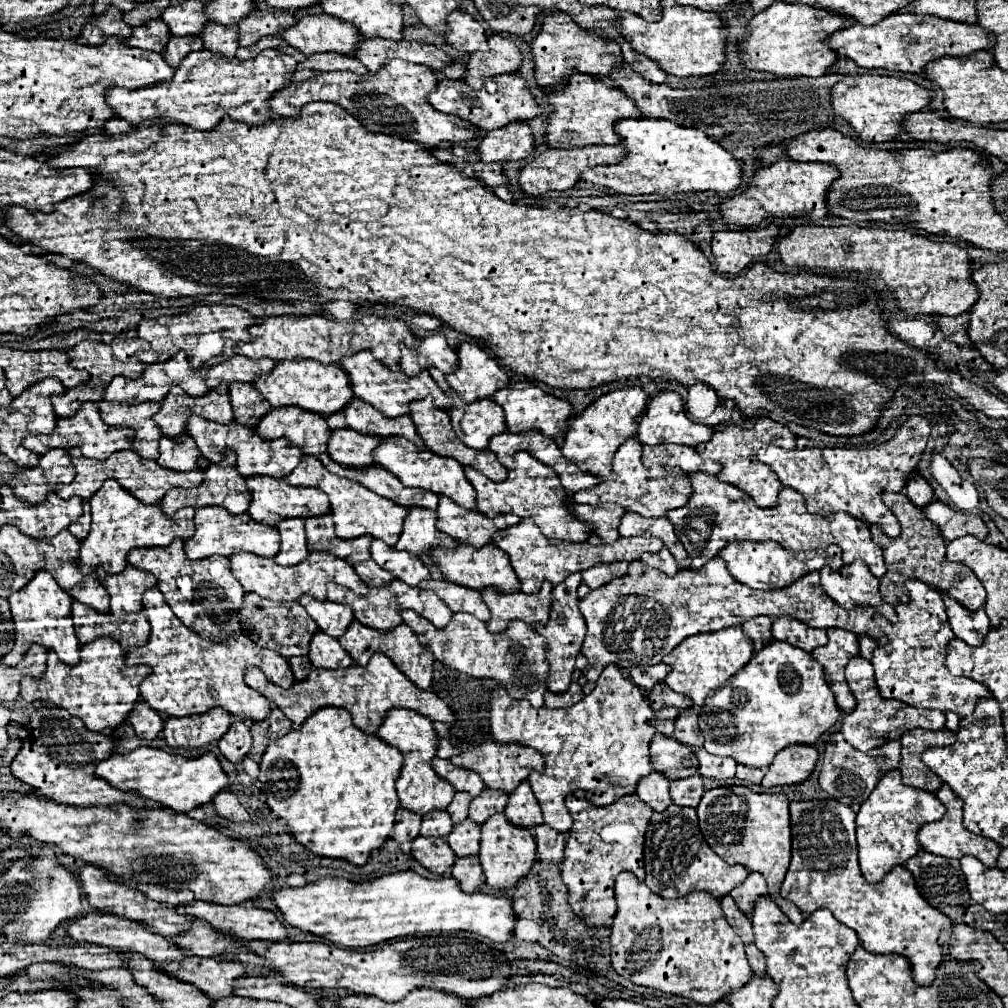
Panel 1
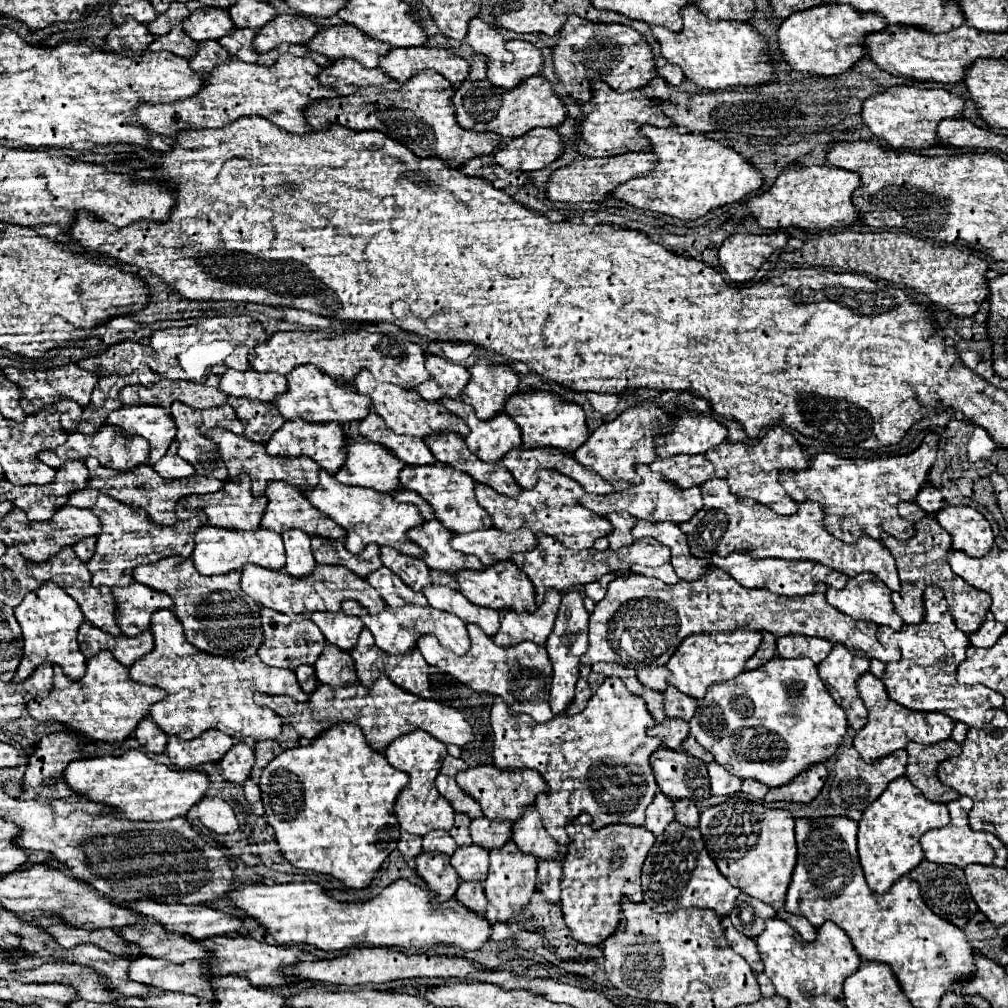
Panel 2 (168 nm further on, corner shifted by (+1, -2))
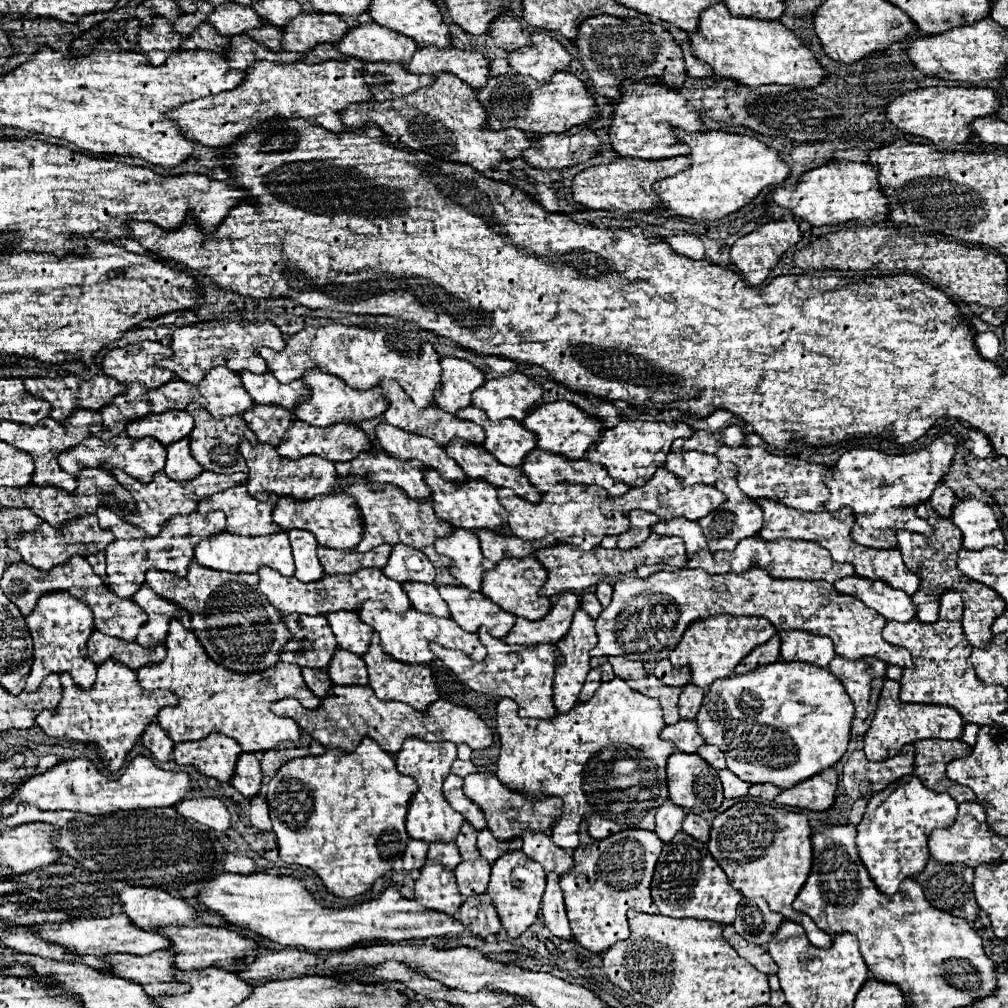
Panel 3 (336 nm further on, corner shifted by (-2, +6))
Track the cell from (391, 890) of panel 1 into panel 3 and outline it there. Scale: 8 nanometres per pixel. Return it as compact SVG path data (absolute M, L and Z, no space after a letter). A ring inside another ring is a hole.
M220 873L206 883L200 891L200 901L206 909L220 913L228 923L248 927L254 933L268 937L282 947L302 947L310 951L344 949L366 939L384 939L390 943L460 935L466 927L448 913L420 909L418 901L400 895L396 885L390 885L380 897L358 903L354 909L332 909L320 907L314 895L306 889L304 879L294 875L236 875Z

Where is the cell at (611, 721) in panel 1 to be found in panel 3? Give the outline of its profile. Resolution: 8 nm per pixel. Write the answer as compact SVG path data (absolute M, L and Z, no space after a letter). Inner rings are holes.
M614 677L612 681L606 681L606 683L600 683L598 691L594 693L594 697L586 703L578 703L574 705L568 713L558 713L550 719L522 719L518 717L518 705L516 701L512 699L500 699L498 707L496 707L496 723L498 723L498 737L500 737L500 757L498 757L498 763L496 763L496 777L508 785L510 789L516 789L516 791L522 791L530 797L540 797L540 795L558 795L562 797L564 805L562 805L562 815L556 819L556 825L552 825L552 841L564 849L574 849L578 845L578 825L582 819L586 819L588 815L590 817L596 817L596 827L606 827L604 831L596 829L596 837L608 837L608 833L616 833L620 829L650 829L654 831L654 809L660 807L664 803L664 799L668 797L668 789L666 789L666 759L668 755L674 751L674 745L670 741L664 741L660 739L660 729L664 727L664 719L662 719L662 709L660 709L660 703L656 699L648 699L646 695L630 689L626 685L624 679L618 679Z

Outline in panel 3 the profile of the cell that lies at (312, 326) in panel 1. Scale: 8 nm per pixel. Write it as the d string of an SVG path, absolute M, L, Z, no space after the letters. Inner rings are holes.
M330 323L326 327L304 327L286 341L286 347L282 351L260 347L256 353L266 361L268 371L280 383L300 379L302 371L308 367L318 367L326 373L332 373L354 389L370 389L378 385L382 377L388 377L398 381L418 407L434 403L432 393L434 389L440 387L442 373L438 363L440 355L434 351L432 343L424 341L418 333L410 331L408 333L394 329L368 331L362 327Z

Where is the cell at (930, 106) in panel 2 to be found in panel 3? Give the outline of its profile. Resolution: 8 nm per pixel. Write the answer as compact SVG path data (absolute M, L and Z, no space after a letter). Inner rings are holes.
M928 87L914 89L898 95L884 109L886 119L896 125L900 131L930 139L934 145L952 147L964 143L972 133L968 123L976 117L992 115L998 109L1000 101L992 89L984 87Z

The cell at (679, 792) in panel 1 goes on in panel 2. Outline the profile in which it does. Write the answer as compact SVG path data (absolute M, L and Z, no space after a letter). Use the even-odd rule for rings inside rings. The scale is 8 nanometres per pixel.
M693 799L675 801L675 821L679 821L685 827L697 827L699 825L699 809L695 807Z

